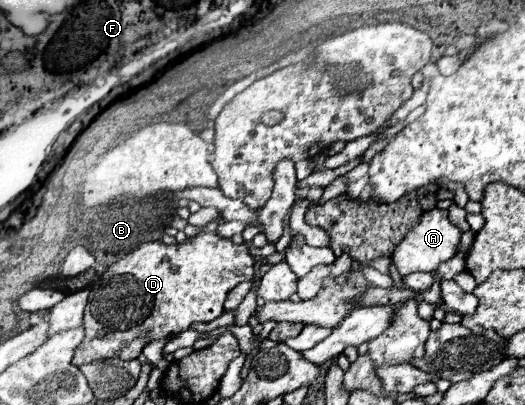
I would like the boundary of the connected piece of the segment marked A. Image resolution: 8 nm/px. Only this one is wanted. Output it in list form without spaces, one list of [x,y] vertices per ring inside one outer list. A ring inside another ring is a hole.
[[[434,208],[430,212],[424,212],[420,222],[404,236],[404,240],[396,246],[392,260],[402,276],[408,276],[412,272],[432,272],[438,268],[438,264],[450,260],[456,254],[460,236],[462,232],[448,220],[448,212]]]

